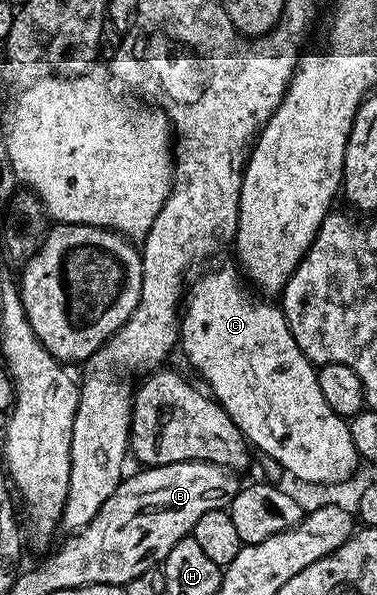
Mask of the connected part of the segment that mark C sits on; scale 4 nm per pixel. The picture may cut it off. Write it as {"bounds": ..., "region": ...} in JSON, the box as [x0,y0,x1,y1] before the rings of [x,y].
{"bounds":[179,266,359,483],"region":[[[236,266],[221,267],[218,271],[209,271],[206,275],[201,275],[197,280],[190,282],[187,287],[187,298],[183,303],[183,314],[181,317],[181,334],[179,336],[180,350],[185,350],[185,355],[189,358],[189,363],[205,378],[204,386],[211,392],[212,398],[216,399],[221,407],[235,421],[235,425],[245,434],[254,448],[257,447],[265,455],[270,455],[279,466],[285,471],[290,471],[297,479],[302,479],[305,483],[345,483],[357,471],[359,456],[355,449],[355,441],[351,437],[351,429],[348,422],[342,419],[327,405],[323,398],[323,392],[319,390],[319,381],[317,380],[318,368],[309,362],[308,357],[301,352],[295,337],[291,337],[291,329],[287,325],[287,317],[284,310],[276,302],[268,303],[260,294],[253,295],[252,286],[245,287],[246,280],[242,272]]]}

